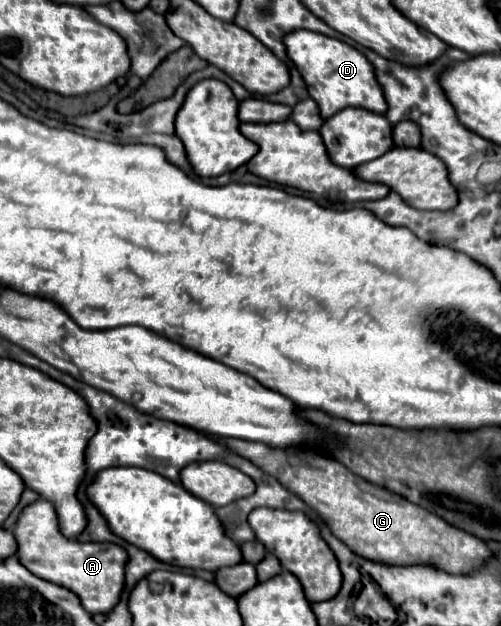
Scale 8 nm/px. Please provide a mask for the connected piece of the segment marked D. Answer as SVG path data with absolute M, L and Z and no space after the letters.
M295 30L295 32L287 34L285 46L287 46L289 58L299 68L311 98L317 102L323 120L331 118L335 112L339 112L347 106L367 108L377 114L387 112L387 102L385 102L383 90L379 88L379 82L375 80L373 64L357 48L353 48L341 40L327 38L323 34L315 34L315 32L307 32L307 30Z

